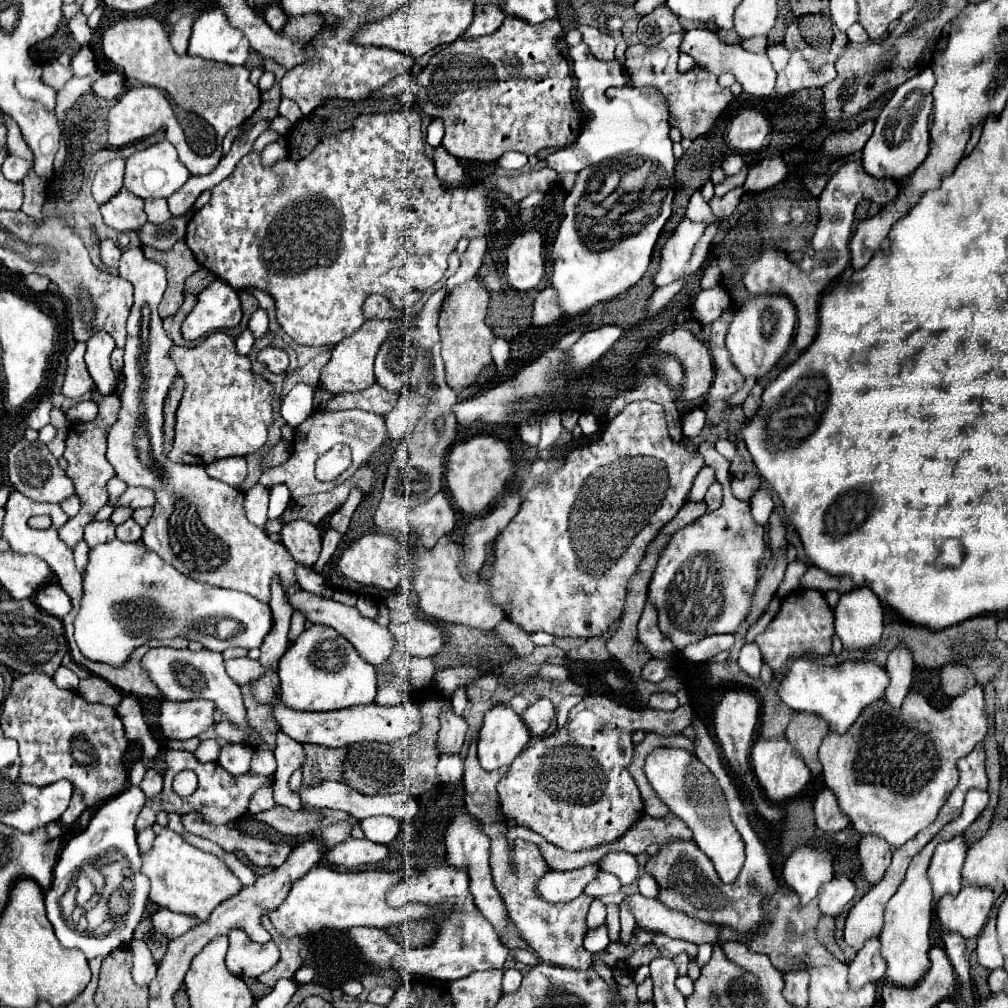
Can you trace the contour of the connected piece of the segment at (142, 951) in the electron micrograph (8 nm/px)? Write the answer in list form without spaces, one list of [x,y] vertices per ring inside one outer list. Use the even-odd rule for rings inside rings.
[[[133,941],[131,945],[133,951],[133,979],[137,985],[149,985],[155,979],[155,963],[151,957],[151,951],[145,941]]]

